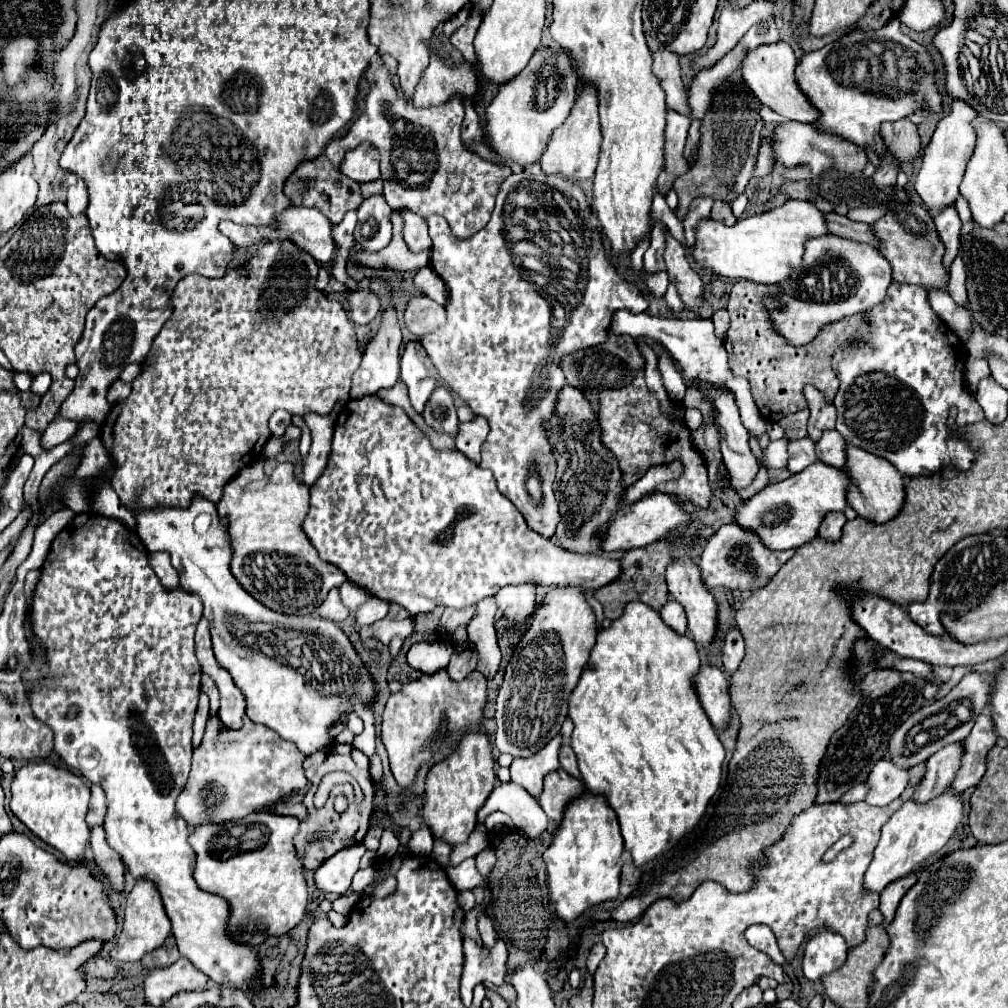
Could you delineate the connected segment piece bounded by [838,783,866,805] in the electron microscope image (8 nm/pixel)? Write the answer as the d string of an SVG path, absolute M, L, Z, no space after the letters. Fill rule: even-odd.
M858 783L856 787L852 787L838 803L844 803L844 805L850 805L850 803L856 803L856 801L860 801L860 799L864 799L864 795L866 795L866 785L864 783Z

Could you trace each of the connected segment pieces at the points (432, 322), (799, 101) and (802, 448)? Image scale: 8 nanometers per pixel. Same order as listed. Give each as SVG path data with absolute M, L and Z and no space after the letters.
M412 297L404 311L404 321L414 335L426 335L444 323L444 307L428 297Z
M776 41L770 45L758 45L756 49L750 49L746 57L742 59L742 79L752 89L752 93L758 97L762 105L768 105L776 113L780 113L786 119L794 119L800 123L814 123L818 117L818 111L810 105L810 101L804 97L804 93L798 89L794 81L794 69L796 69L796 55L786 41Z
M792 439L788 441L788 465L790 473L798 473L816 461L816 445L812 439Z

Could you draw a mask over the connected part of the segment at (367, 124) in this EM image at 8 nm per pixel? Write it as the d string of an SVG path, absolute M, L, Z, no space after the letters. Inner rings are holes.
M380 65L374 71L374 81L370 83L370 93L366 95L366 107L364 111L354 119L352 127L348 129L348 133L344 137L332 139L326 147L326 155L330 161L334 161L334 147L346 147L346 145L360 145L362 141L374 141L374 147L380 153L390 153L390 207L392 209L410 209L422 217L428 215L442 215L444 219L448 219L452 231L456 237L470 237L472 233L480 231L482 227L486 227L490 213L494 209L494 199L496 193L500 189L500 183L510 175L510 167L498 167L482 157L478 157L476 153L472 153L470 149L464 147L462 137L460 137L460 125L464 119L464 103L462 97L454 97L444 105L438 107L428 107L428 109L418 109L412 105L412 101L404 101L392 79L388 73L386 65ZM386 113L392 115L392 119L386 117ZM404 119L404 129L396 131L394 121ZM400 177L430 177L430 181L426 185L416 185L416 187L402 187Z

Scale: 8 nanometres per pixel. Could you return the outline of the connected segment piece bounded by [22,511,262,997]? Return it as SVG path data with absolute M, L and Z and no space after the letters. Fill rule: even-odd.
M92 511L88 513L80 513L76 515L52 541L50 545L50 553L44 561L44 565L40 567L40 579L36 583L34 589L34 597L32 597L32 607L30 607L30 629L32 629L32 637L34 637L34 645L30 645L30 661L28 667L24 669L22 675L22 683L26 687L28 699L30 699L30 707L36 713L36 717L40 721L44 721L52 731L54 731L54 751L60 755L60 759L72 767L74 771L78 771L82 777L86 777L90 783L96 783L104 789L106 793L106 801L108 801L108 813L106 813L106 821L104 821L104 829L106 829L106 841L112 849L116 849L120 853L120 857L124 859L128 871L134 875L134 879L148 879L156 885L156 889L162 895L162 903L166 907L166 913L172 921L172 935L176 937L178 949L182 955L186 955L202 973L206 973L212 981L224 985L232 985L238 987L242 991L246 991L250 997L260 995L262 993L262 985L258 981L258 955L256 949L248 947L248 945L238 945L234 943L228 935L226 935L226 921L230 915L228 903L212 893L202 891L194 877L194 851L188 843L188 823L176 813L174 803L176 797L180 795L188 773L190 773L190 761L192 761L192 719L196 713L196 705L198 705L198 695L200 695L200 663L196 659L196 645L194 645L194 631L196 631L196 623L202 617L202 603L200 597L194 593L188 593L182 587L174 587L174 589L166 589L160 579L156 577L156 573L150 569L148 565L148 549L144 547L144 543L140 543L140 537L136 535L136 531L128 531L128 527L124 527L124 523L120 523L118 519L104 519L104 515L92 515ZM70 707L76 707L76 715L70 719Z

